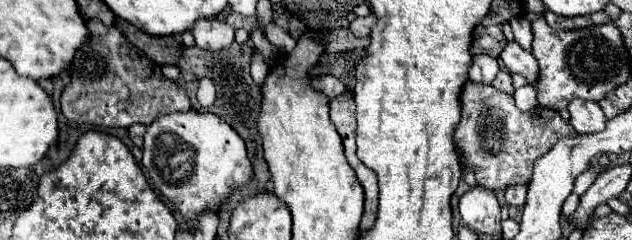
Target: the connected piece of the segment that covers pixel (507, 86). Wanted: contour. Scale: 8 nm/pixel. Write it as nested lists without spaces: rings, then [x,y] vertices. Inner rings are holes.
[[[500,71],[498,75],[496,75],[496,79],[494,79],[494,83],[492,83],[496,89],[502,89],[504,93],[508,93],[508,95],[512,95],[514,93],[514,87],[512,87],[512,79],[510,79],[510,75],[508,73],[504,73],[504,71]]]

